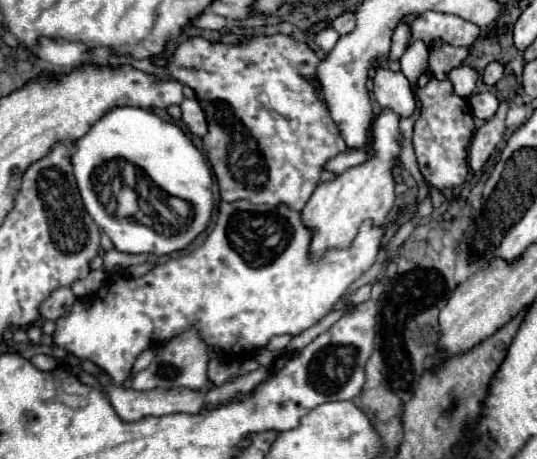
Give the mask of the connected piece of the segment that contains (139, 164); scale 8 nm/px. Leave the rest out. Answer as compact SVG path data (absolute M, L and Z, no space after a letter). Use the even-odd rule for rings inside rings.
M116 107L114 111L108 111L82 139L76 141L72 165L86 211L118 251L154 253L162 257L186 249L202 231L208 229L214 211L212 171L208 159L196 149L182 127L160 119L148 109ZM116 177L140 193L140 209L132 217L118 219L108 211L108 193ZM170 197L186 199L190 213L186 217L184 213L178 213L178 209L170 205Z

